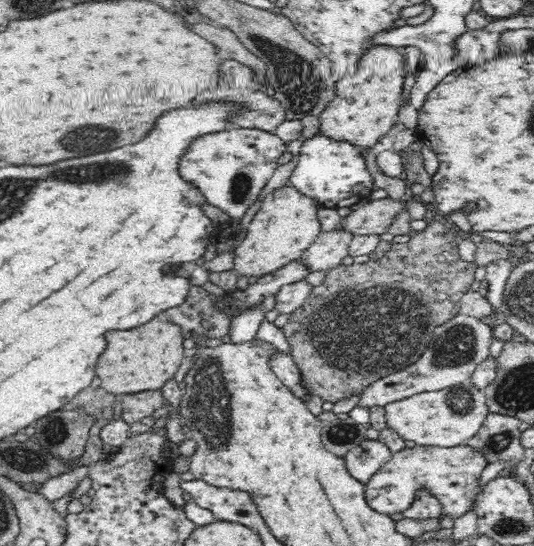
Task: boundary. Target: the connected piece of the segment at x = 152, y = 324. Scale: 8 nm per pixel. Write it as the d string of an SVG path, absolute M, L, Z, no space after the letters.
M159 319L149 321L147 325L127 329L127 331L111 331L107 333L109 349L105 357L99 361L99 377L103 387L109 389L117 397L125 394L159 391L167 381L175 379L177 371L185 363L188 351L183 348L182 329L173 323L161 323Z

